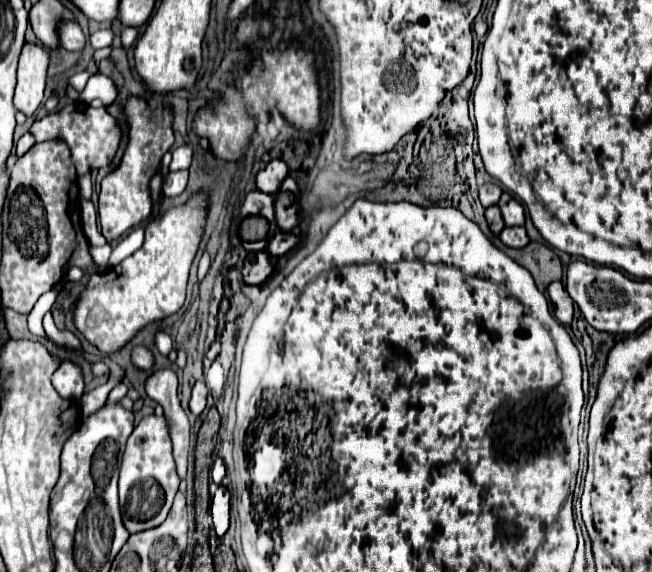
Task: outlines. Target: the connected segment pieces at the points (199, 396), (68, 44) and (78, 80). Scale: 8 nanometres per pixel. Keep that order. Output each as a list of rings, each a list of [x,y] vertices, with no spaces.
[[[197,380],[197,382],[193,384],[191,402],[189,402],[193,416],[199,416],[199,414],[203,412],[205,404],[207,404],[207,388],[205,388],[205,382],[203,382],[203,380]]]
[[[57,20],[57,34],[59,34],[59,44],[65,50],[79,52],[85,46],[85,36],[77,22],[73,20]]]
[[[82,71],[76,73],[75,75],[73,75],[68,79],[67,84],[71,85],[78,92],[82,92],[91,75],[92,74],[89,71]]]

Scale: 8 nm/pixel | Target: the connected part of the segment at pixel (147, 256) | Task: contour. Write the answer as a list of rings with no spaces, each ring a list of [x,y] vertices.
[[[199,190],[185,204],[173,206],[165,214],[151,220],[145,226],[145,242],[135,254],[125,258],[115,268],[109,266],[105,270],[105,274],[89,276],[85,290],[79,294],[79,298],[75,302],[73,324],[99,352],[105,352],[105,354],[119,352],[141,328],[175,314],[183,306],[189,268],[199,250],[199,242],[203,238],[203,230],[207,224],[207,208],[209,208],[209,194],[205,190]]]

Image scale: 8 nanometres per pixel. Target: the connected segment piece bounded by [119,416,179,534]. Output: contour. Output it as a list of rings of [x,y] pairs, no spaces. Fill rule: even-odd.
[[[145,416],[135,426],[133,434],[127,440],[127,446],[125,446],[125,452],[123,452],[123,460],[121,460],[121,468],[119,468],[119,504],[123,508],[123,524],[129,530],[129,534],[143,532],[143,530],[159,526],[167,518],[167,514],[171,510],[173,498],[177,494],[177,488],[179,488],[179,476],[175,472],[175,462],[173,462],[173,456],[171,456],[171,438],[169,438],[167,422],[165,422],[163,416],[161,418],[157,418],[157,416]],[[147,478],[153,478],[163,488],[165,504],[161,506],[161,512],[157,512],[153,518],[149,518],[149,520],[137,520],[131,514],[127,514],[125,508],[127,508],[127,500],[129,500],[129,492],[133,488],[133,484],[139,484],[139,482],[143,482]]]

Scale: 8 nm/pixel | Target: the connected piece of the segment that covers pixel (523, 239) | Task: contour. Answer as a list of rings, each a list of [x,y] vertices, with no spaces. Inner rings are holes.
[[[513,226],[513,228],[503,228],[503,232],[499,234],[499,240],[505,244],[505,246],[511,246],[511,248],[523,248],[529,244],[529,238],[527,238],[527,232],[523,226]]]

